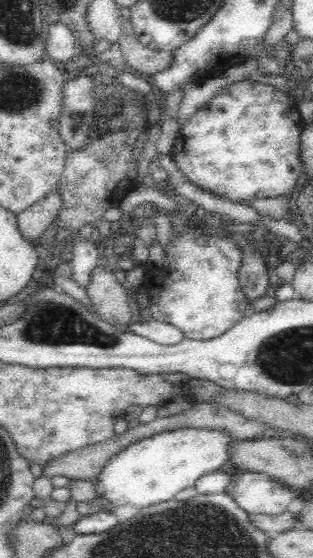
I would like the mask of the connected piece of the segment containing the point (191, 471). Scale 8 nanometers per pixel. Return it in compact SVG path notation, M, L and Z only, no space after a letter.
M177 428L157 432L111 455L101 472L91 481L97 495L113 506L129 504L141 510L153 504L175 499L178 492L194 486L200 476L219 470L220 466L228 462L228 448L233 439L235 439L234 436L217 428Z

